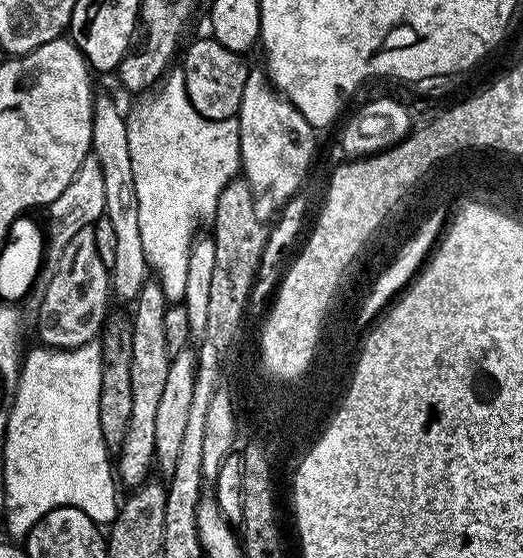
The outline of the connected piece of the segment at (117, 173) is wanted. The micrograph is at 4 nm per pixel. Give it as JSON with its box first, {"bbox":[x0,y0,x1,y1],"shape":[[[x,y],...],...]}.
{"bbox":[91,94,150,301],"shape":[[[97,94],[92,100],[92,149],[91,154],[98,157],[102,165],[102,177],[106,188],[106,205],[104,214],[114,224],[116,231],[116,259],[110,269],[110,289],[111,292],[120,299],[134,301],[142,289],[142,285],[149,282],[150,268],[146,261],[146,252],[142,250],[142,232],[138,230],[138,197],[134,189],[134,173],[130,165],[130,145],[126,137],[126,125],[128,120],[125,112],[120,112],[120,107],[108,95]]]}

